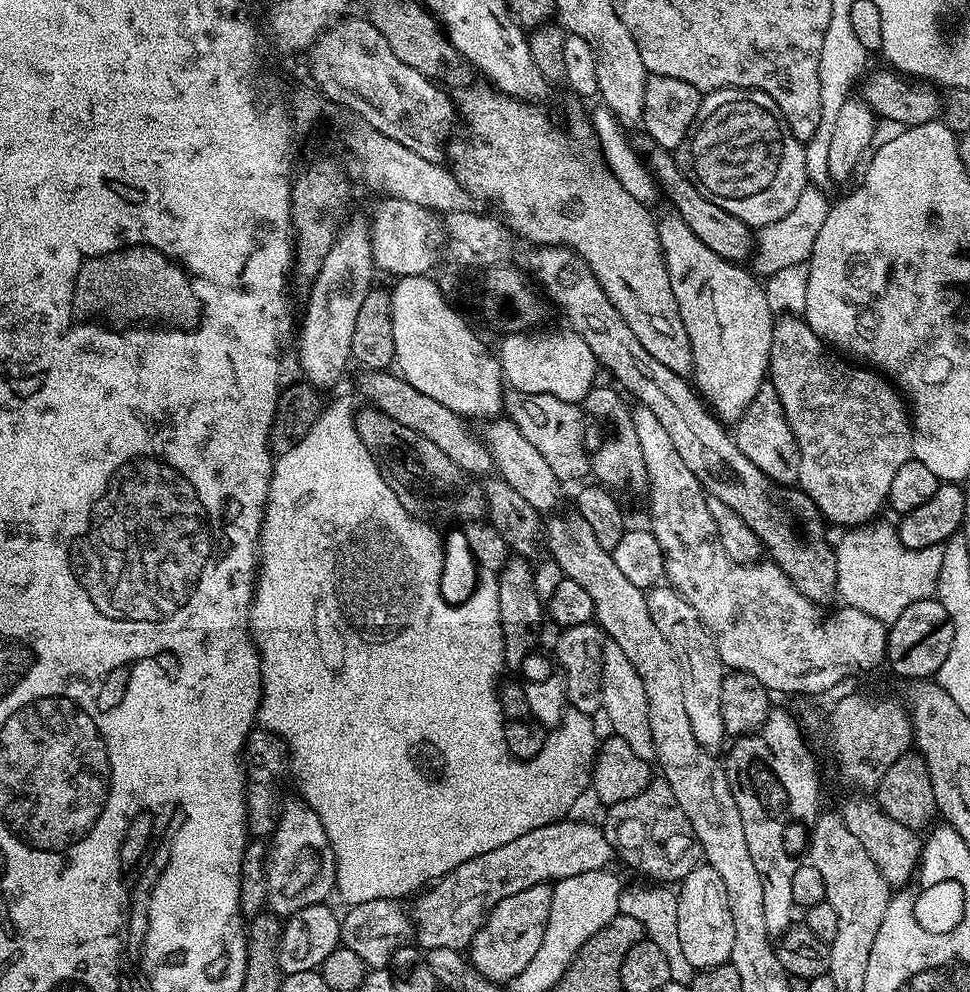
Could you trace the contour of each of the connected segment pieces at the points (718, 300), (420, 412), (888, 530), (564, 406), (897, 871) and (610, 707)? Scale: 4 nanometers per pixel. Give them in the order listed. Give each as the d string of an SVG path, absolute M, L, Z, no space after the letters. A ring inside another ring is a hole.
M669 214L670 216L660 216L658 220L658 234L660 235L660 245L664 251L664 265L670 274L670 290L674 290L674 298L678 302L678 310L682 314L682 326L686 326L686 334L690 338L690 346L692 347L692 372L696 380L694 384L701 392L703 399L710 405L713 413L721 421L735 422L739 420L742 413L746 410L746 406L750 406L750 402L754 402L754 394L758 394L758 390L766 383L768 376L768 355L770 354L770 346L772 345L772 330L774 327L774 314L768 305L768 299L764 293L764 284L747 267L741 266L739 263L727 260L710 250L702 242L702 238L698 238L686 222L677 214Z
M364 370L361 373L360 388L368 399L365 401L371 402L387 416L394 418L394 422L402 422L402 426L410 426L410 430L414 430L417 436L430 438L430 442L434 442L434 446L438 446L438 450L442 450L442 454L446 454L446 458L450 458L450 462L457 464L462 471L476 478L487 477L493 471L492 451L485 446L483 439L477 433L475 436L468 429L470 424L465 417L455 413L454 410L447 409L429 395L422 394L395 371Z
M869 522L859 526L852 526L840 541L835 541L836 554L836 596L841 605L849 608L857 608L874 618L878 618L886 626L891 626L898 614L906 610L919 600L927 600L935 597L936 583L938 582L938 570L942 570L943 547L935 548L907 548L902 546L900 533L895 527L888 524L876 524Z
M508 390L504 393L503 409L507 419L522 430L526 442L531 442L538 454L549 464L550 470L562 482L568 480L583 481L590 472L590 455L584 445L584 420L586 413L579 403L562 398L554 398L554 394L532 394Z
M856 794L860 796L850 797L840 809L840 817L843 824L846 826L850 834L854 835L854 838L858 839L858 842L862 843L865 847L867 854L873 859L875 865L878 866L879 873L882 874L883 880L889 884L892 888L904 888L908 886L910 878L915 877L919 867L919 855L920 849L923 848L923 841L917 834L915 829L908 826L903 826L902 822L897 822L894 818L890 818L888 814L881 810L880 805L871 797L864 797L867 795Z
M611 642L605 643L602 650L600 702L603 715L608 715L608 720L612 723L611 731L629 743L630 748L638 754L638 758L649 762L655 761L656 747L652 741L650 706L646 702L646 686L642 686L642 678L638 678L638 670L634 670L630 658L626 658L626 654L622 654L622 646Z

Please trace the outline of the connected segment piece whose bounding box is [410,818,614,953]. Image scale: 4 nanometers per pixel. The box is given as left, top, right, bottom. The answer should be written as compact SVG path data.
M561 818L553 823L530 830L486 854L462 862L442 879L425 887L415 897L416 905L410 908L414 921L414 940L421 949L450 947L463 953L471 945L476 932L492 907L510 894L522 894L530 886L565 880L578 874L598 872L614 856L614 848L596 824L584 820Z

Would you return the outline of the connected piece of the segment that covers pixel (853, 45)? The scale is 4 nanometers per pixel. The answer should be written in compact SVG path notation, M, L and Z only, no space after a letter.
M840 8L836 16L830 14L830 26L826 26L826 38L822 38L822 54L818 62L818 82L822 82L822 114L818 118L818 130L804 144L804 157L806 158L806 174L809 181L816 186L829 183L829 164L826 157L830 155L830 134L834 130L834 121L838 118L838 110L842 110L842 102L850 99L848 92L852 83L864 72L868 64L870 53L858 37L850 23L850 8Z

